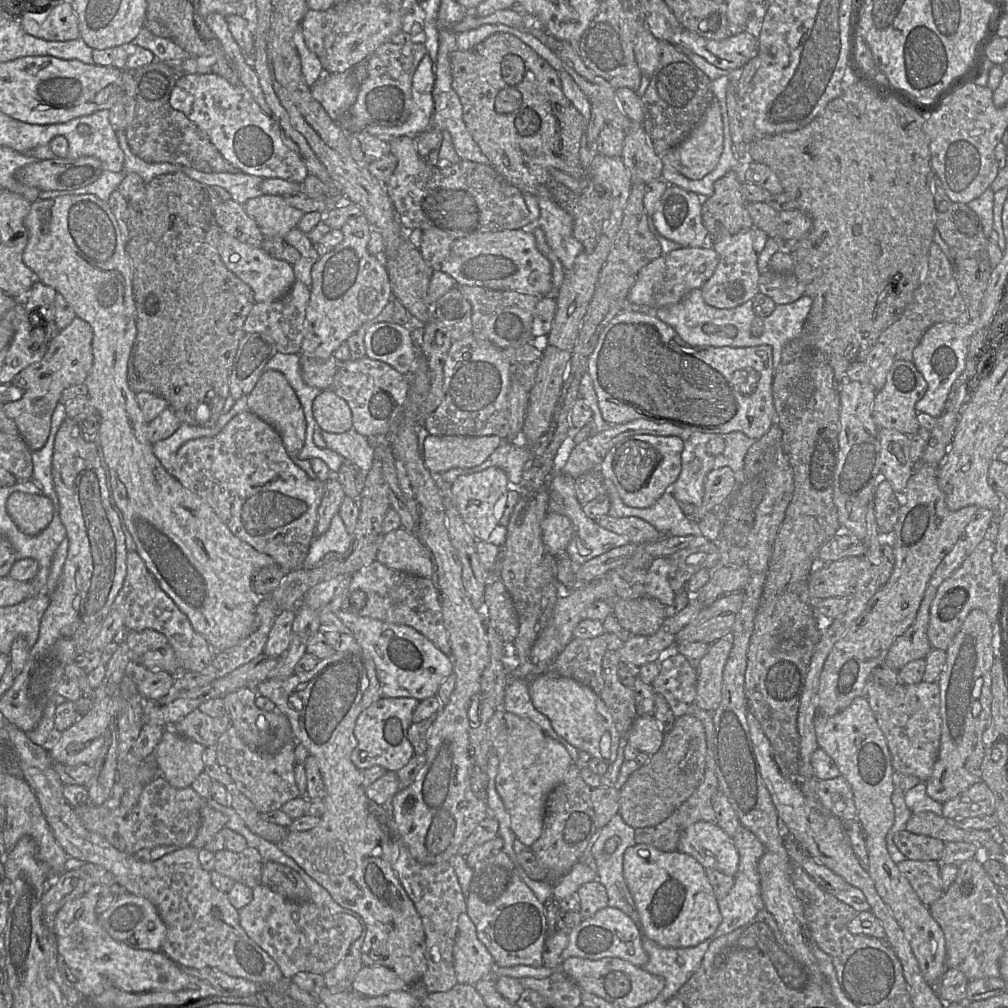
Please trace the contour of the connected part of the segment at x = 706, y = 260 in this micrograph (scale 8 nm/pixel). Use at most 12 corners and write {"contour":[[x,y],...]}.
{"contour":[[712,245],[680,247],[644,266],[637,309],[680,302],[712,276]]}

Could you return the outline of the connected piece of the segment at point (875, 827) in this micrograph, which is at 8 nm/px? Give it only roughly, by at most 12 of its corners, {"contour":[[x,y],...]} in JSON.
{"contour":[[865,695],[814,718],[851,787],[868,873],[928,985],[946,940],[891,859],[894,769]]}

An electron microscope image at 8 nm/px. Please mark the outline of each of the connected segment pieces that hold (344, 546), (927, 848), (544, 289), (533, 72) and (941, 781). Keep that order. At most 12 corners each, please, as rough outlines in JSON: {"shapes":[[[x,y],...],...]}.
{"shapes":[[[337,514],[312,540],[302,567],[321,566],[327,553],[343,554],[352,535]],[[900,830],[894,842],[907,859],[938,861],[945,842]],[[526,229],[455,239],[439,270],[457,285],[537,297],[552,264]],[[495,33],[450,55],[463,121],[523,194],[552,197],[583,251],[611,213],[586,178],[587,120],[559,72]],[[969,612],[946,650],[927,795],[982,781],[993,623]]]}

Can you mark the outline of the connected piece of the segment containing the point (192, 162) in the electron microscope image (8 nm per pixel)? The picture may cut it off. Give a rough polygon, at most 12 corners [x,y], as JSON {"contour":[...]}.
{"contour":[[159,60],[133,71],[131,151],[149,163],[240,171],[171,106],[180,75]]}

